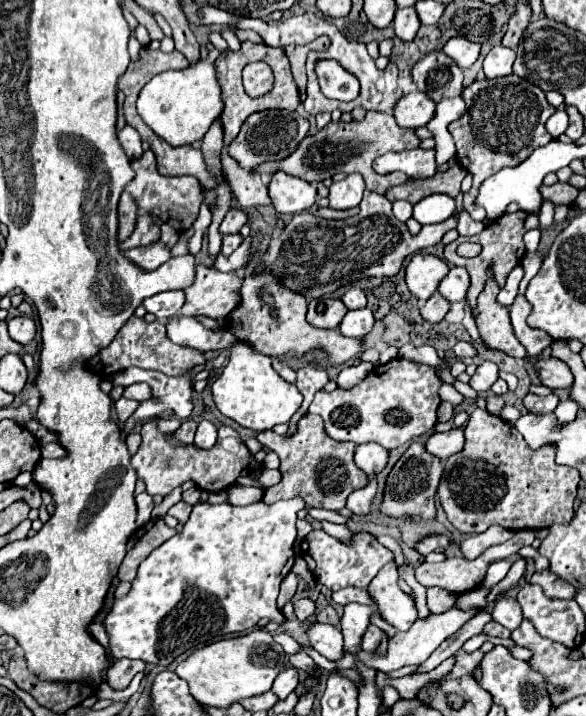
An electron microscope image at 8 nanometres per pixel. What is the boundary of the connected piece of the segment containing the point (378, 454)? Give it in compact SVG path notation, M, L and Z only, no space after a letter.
M375 442L359 444L355 448L355 464L367 472L367 476L377 476L387 466L387 456L389 452Z

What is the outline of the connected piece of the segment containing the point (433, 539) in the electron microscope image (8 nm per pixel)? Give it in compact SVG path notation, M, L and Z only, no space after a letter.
M431 534L431 536L425 536L421 538L417 544L415 544L415 550L421 554L421 556L427 556L435 550L441 550L441 534Z

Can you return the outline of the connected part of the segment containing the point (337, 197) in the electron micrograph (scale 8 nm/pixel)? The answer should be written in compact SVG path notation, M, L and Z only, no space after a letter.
M351 174L341 182L333 182L329 188L329 206L335 210L347 210L347 208L355 208L361 204L363 200L363 176L359 174Z

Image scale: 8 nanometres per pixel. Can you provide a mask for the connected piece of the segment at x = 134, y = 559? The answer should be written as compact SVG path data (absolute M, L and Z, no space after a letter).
M161 518L159 520L151 520L147 526L143 526L139 530L139 536L131 536L129 544L127 544L127 556L123 558L121 566L119 566L119 580L133 580L137 574L137 566L157 548L161 546L167 538L175 536L177 530L169 528Z

